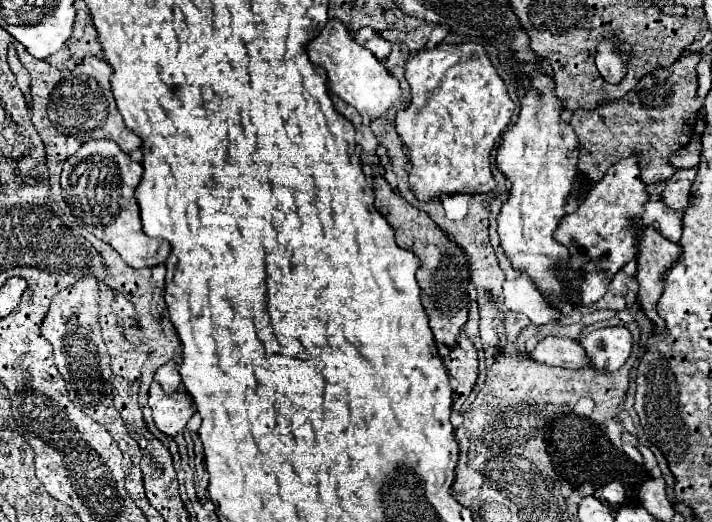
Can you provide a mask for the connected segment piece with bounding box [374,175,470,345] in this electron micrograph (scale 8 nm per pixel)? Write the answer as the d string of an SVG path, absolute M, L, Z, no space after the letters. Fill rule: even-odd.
M374 177L374 207L384 215L396 233L396 243L412 251L420 259L420 269L416 271L418 285L422 289L422 305L430 319L430 329L434 339L446 345L454 345L466 323L468 313L468 259L464 251L448 239L448 235L416 207L406 203L400 193L396 193L384 177Z

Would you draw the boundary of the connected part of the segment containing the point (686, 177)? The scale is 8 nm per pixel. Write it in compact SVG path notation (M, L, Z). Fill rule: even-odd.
M696 169L676 171L668 181L666 189L662 191L662 201L670 209L686 209L690 203L690 187L694 183Z

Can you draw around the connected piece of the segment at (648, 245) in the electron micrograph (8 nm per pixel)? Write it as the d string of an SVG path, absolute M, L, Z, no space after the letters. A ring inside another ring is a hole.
M642 227L636 233L638 257L636 257L636 279L638 279L638 299L646 317L664 327L664 319L656 313L656 303L664 289L664 277L680 255L680 245L664 239L654 227Z

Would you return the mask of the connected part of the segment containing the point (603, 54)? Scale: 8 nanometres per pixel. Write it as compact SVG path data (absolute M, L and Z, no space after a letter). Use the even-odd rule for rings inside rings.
M614 41L600 43L600 47L596 51L596 67L608 83L612 83L612 85L620 83L626 75L626 65L628 65L628 57L622 49L616 47Z

